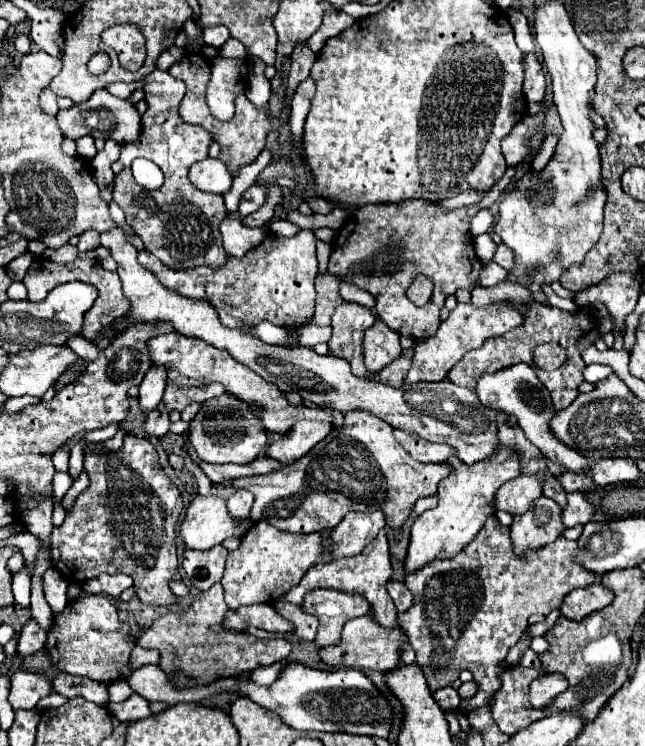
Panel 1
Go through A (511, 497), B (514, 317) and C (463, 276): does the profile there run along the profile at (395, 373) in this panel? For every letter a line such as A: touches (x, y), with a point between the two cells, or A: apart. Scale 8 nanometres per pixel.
A: apart
B: touches (408, 368)
C: apart

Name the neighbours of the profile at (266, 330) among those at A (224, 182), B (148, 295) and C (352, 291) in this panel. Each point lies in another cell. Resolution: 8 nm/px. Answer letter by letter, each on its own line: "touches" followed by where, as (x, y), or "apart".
A: apart
B: touches (265, 342)
C: apart

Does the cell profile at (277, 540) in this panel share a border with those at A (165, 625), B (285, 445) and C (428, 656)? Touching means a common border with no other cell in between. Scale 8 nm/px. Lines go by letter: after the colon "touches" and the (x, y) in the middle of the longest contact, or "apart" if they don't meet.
A: touches (223, 594)
B: apart
C: apart

